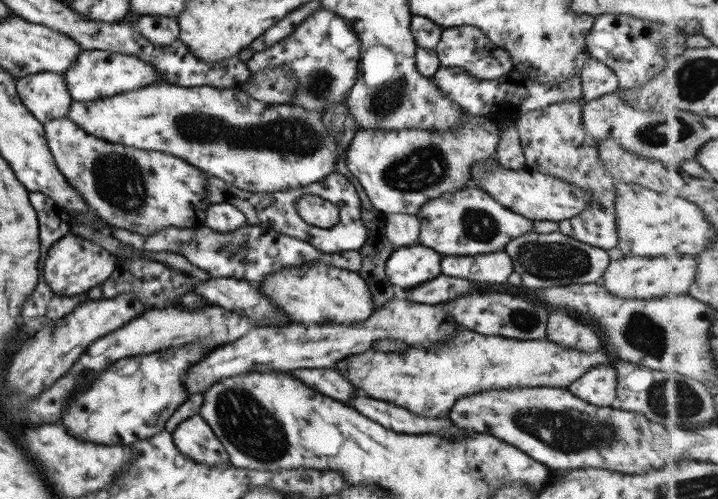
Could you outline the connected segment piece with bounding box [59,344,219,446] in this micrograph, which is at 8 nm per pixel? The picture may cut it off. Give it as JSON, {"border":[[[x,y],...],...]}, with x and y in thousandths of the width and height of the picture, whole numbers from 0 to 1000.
{"border":[[[263,689],[263,697],[252,693],[244,697],[237,693],[230,701],[221,701],[214,709],[191,711],[182,717],[170,717],[160,723],[146,741],[143,749],[135,756],[135,762],[121,778],[121,790],[116,790],[116,810],[100,814],[86,826],[82,850],[91,856],[99,874],[116,882],[116,886],[130,886],[130,890],[146,890],[146,894],[157,894],[157,890],[182,890],[188,882],[199,882],[205,874],[227,860],[227,850],[234,844],[234,838],[244,826],[244,818],[249,814],[262,794],[258,790],[258,780],[252,774],[252,758],[260,737],[267,735],[281,713],[286,713],[291,703],[297,703],[305,693],[283,693],[274,689],[269,697],[269,689]]]}

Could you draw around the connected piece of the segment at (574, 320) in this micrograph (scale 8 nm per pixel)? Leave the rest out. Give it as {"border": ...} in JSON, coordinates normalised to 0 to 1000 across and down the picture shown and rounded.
{"border":[[[781,617],[763,629],[759,669],[760,681],[806,705],[820,707],[834,697],[834,677],[823,665],[823,657],[806,649],[806,635]]]}

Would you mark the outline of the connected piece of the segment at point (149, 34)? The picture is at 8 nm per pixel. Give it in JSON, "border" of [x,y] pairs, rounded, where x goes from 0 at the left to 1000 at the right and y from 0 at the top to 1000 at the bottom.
{"border":[[[192,32],[187,48],[189,62],[217,92],[233,92],[249,76],[249,60],[244,36],[224,32]]]}

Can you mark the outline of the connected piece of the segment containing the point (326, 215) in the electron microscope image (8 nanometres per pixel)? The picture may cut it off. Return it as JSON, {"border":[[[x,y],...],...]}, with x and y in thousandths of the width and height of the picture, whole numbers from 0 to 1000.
{"border":[[[422,389],[409,411],[414,429],[435,455],[454,459],[471,449],[471,417],[444,393]]]}

